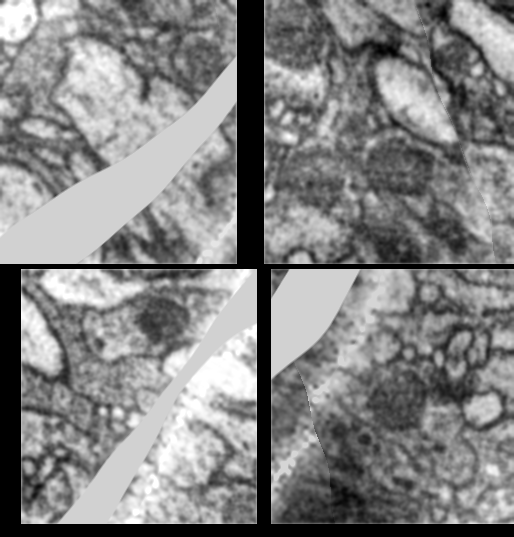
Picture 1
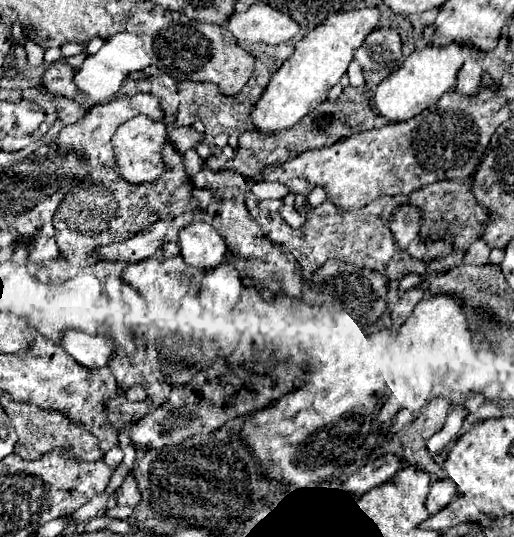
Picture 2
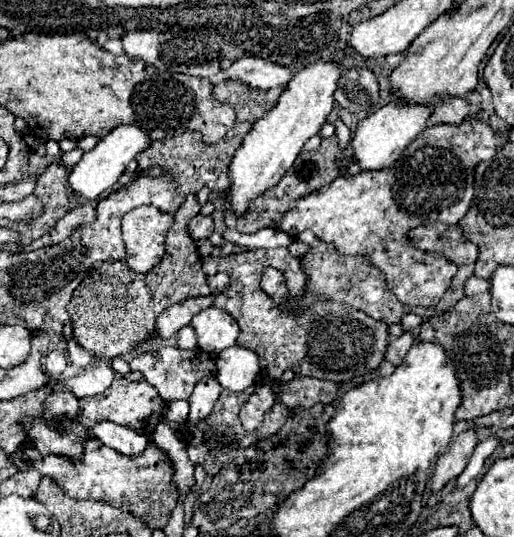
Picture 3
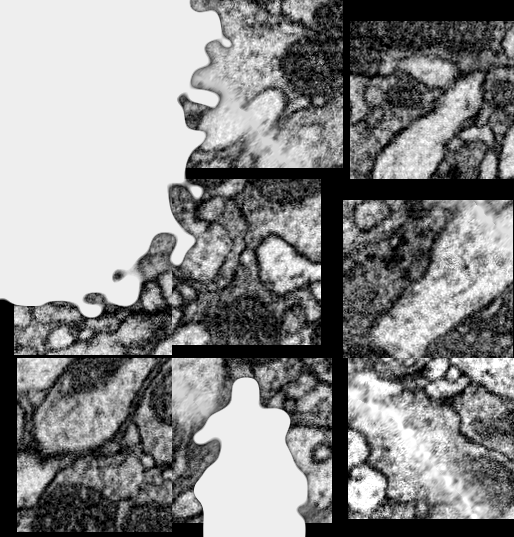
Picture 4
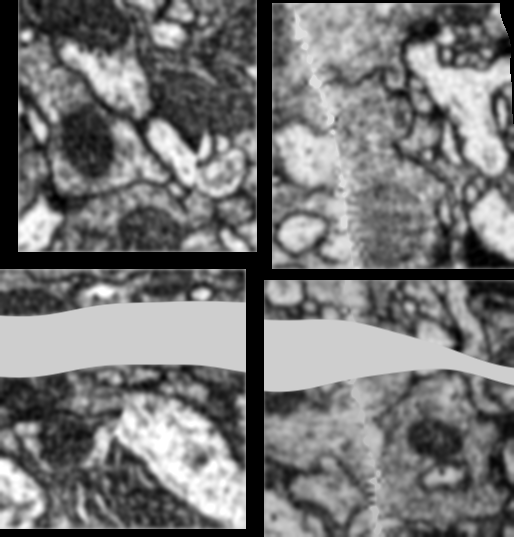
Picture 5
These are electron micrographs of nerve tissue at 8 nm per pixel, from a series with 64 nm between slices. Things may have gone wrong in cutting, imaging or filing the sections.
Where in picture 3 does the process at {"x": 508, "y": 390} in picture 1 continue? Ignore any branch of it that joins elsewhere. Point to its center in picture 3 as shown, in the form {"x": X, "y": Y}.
{"x": 133, "y": 404}

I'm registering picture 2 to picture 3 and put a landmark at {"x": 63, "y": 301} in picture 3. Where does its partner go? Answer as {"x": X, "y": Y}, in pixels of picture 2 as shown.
{"x": 51, "y": 207}

